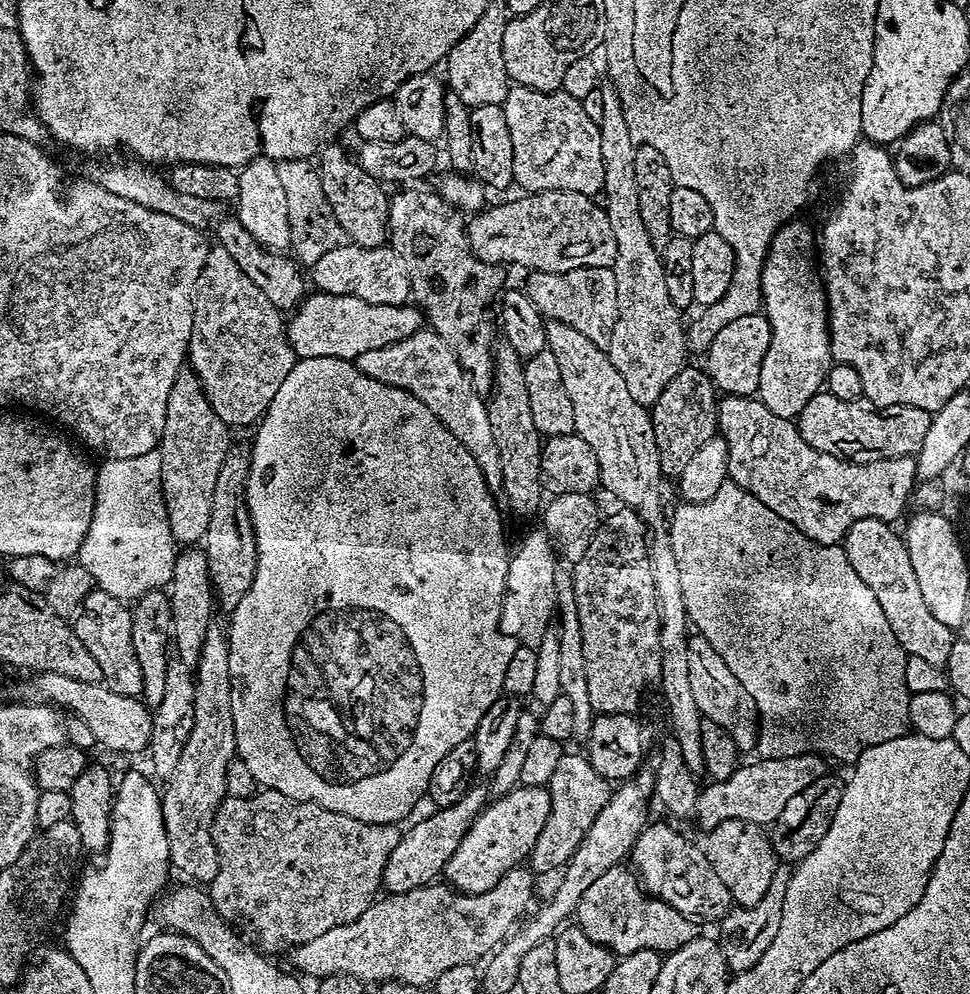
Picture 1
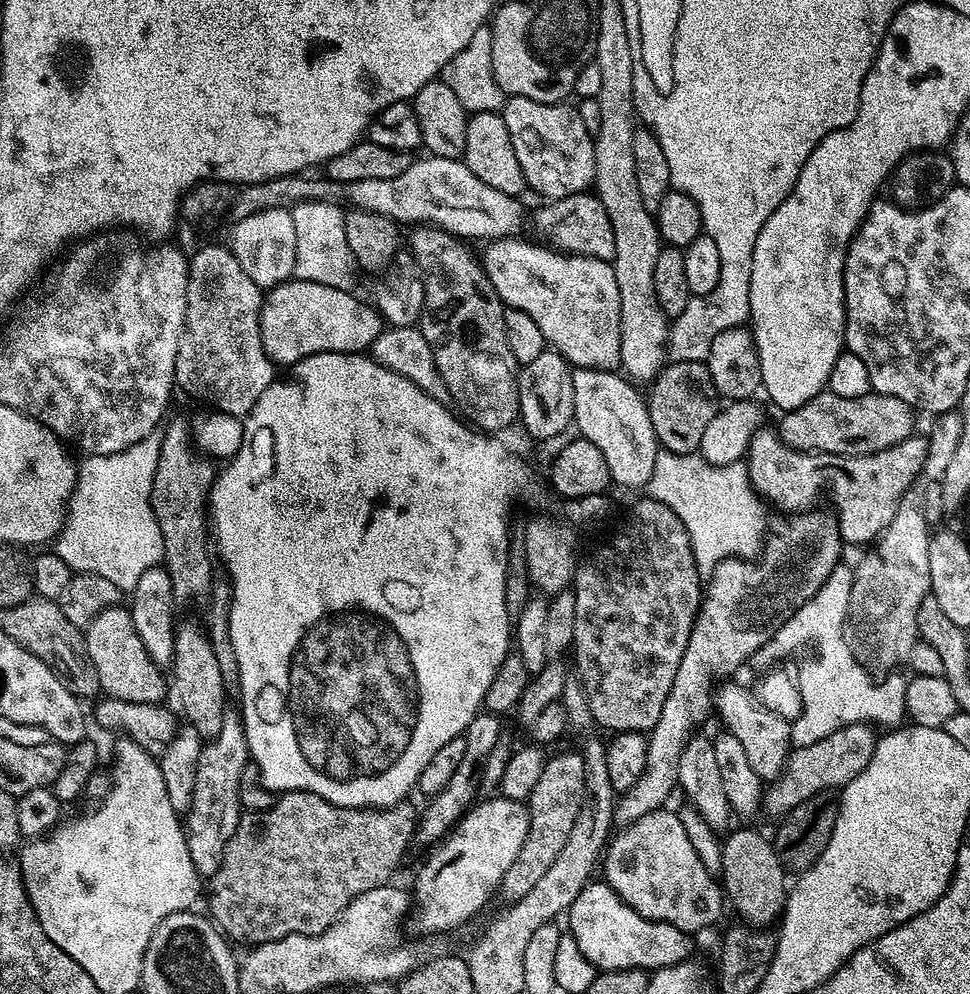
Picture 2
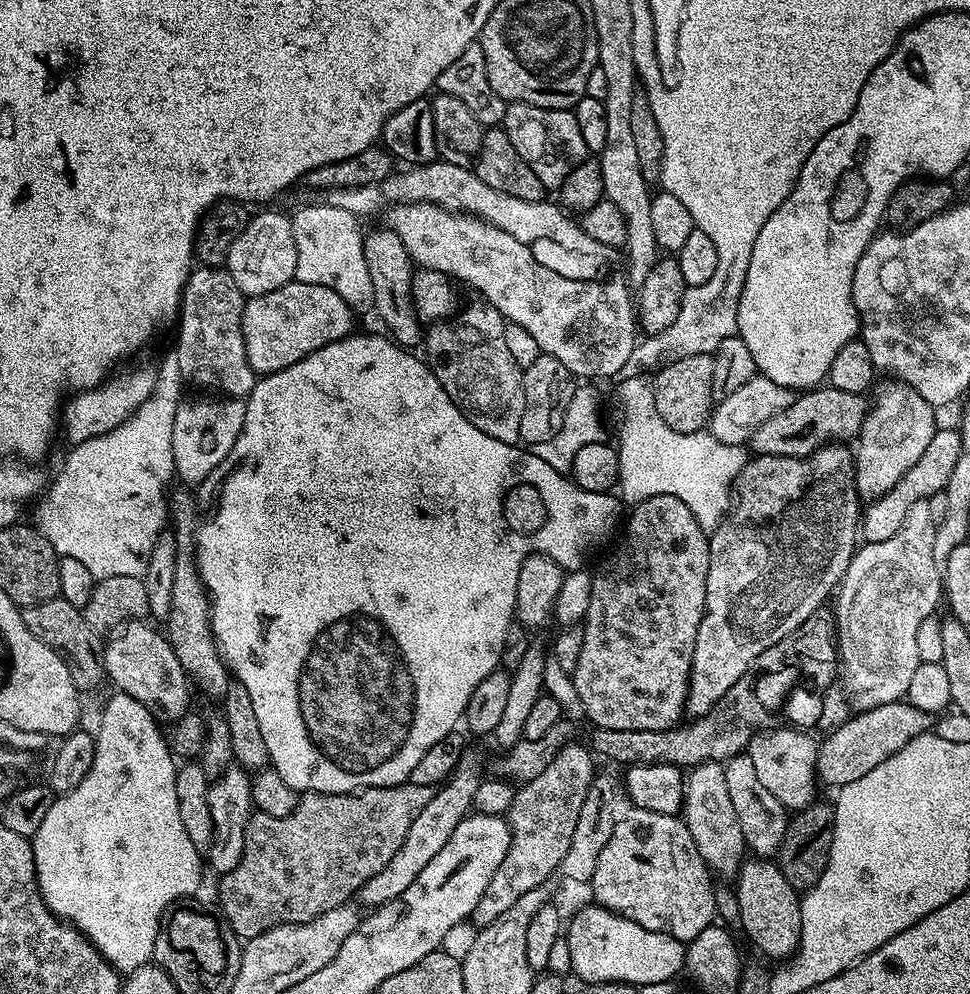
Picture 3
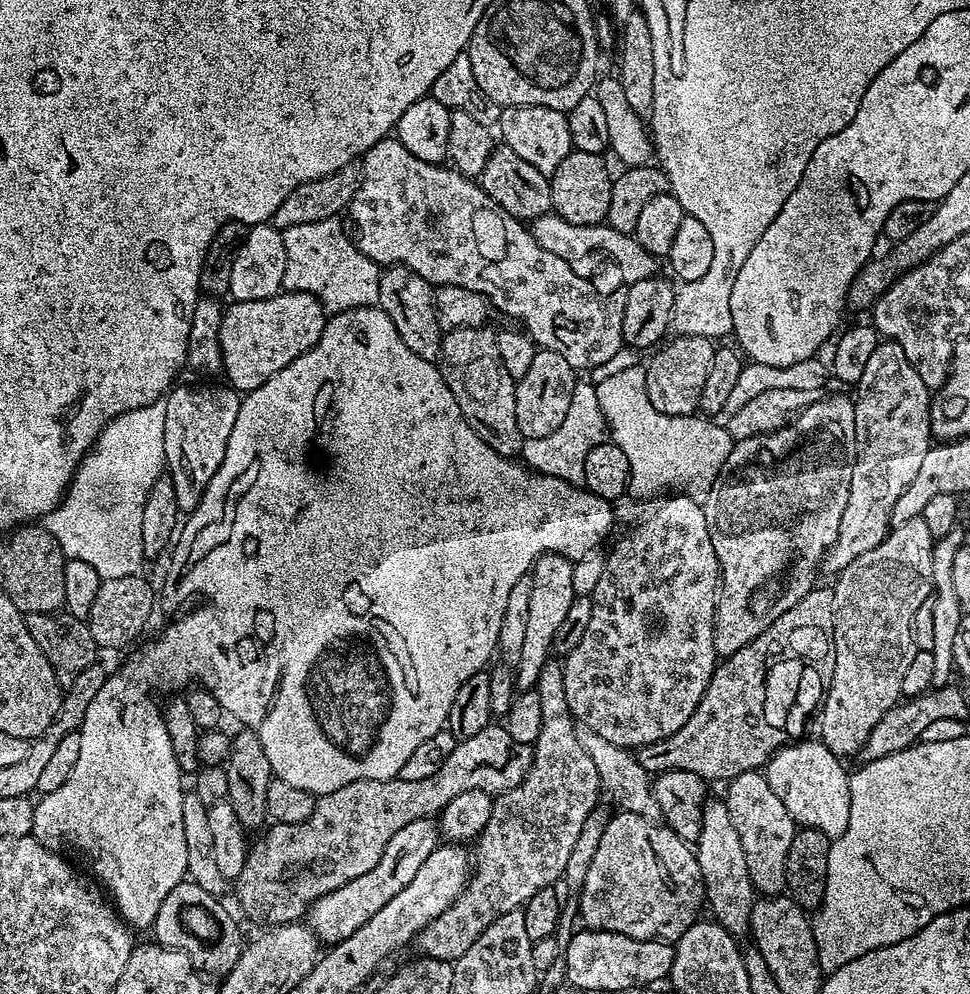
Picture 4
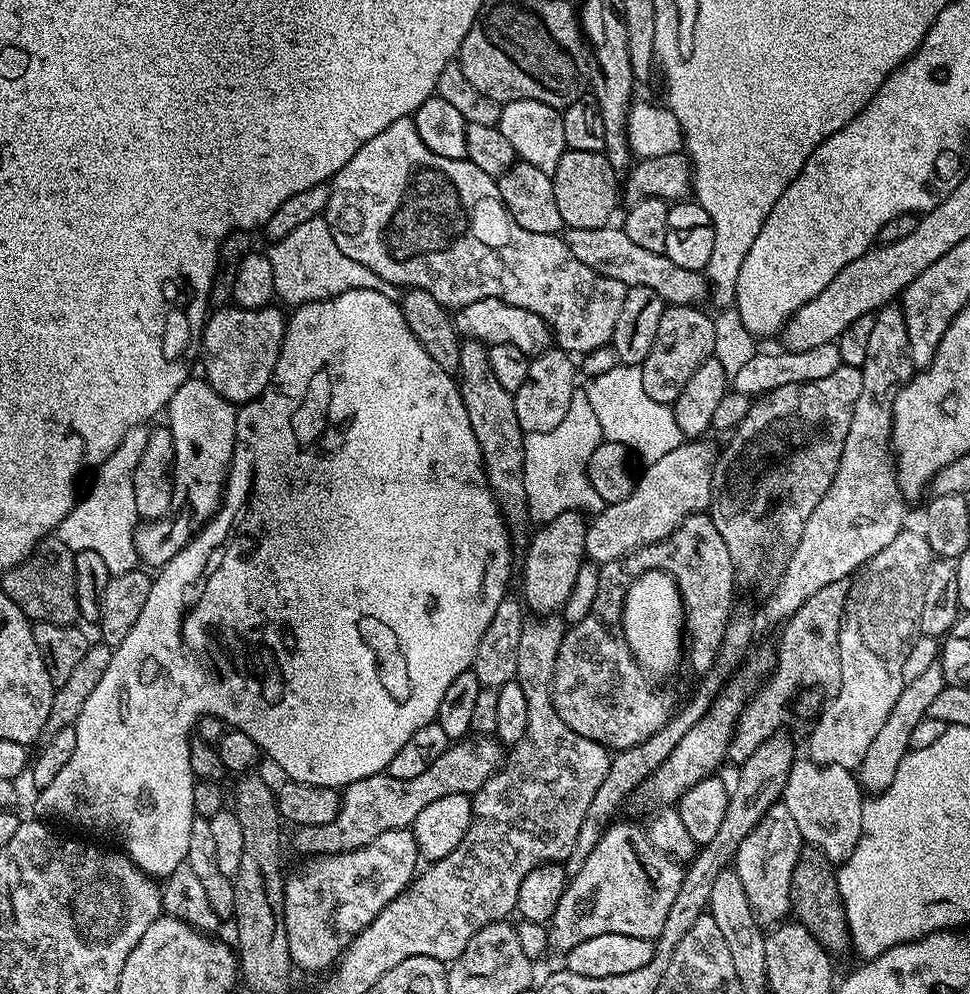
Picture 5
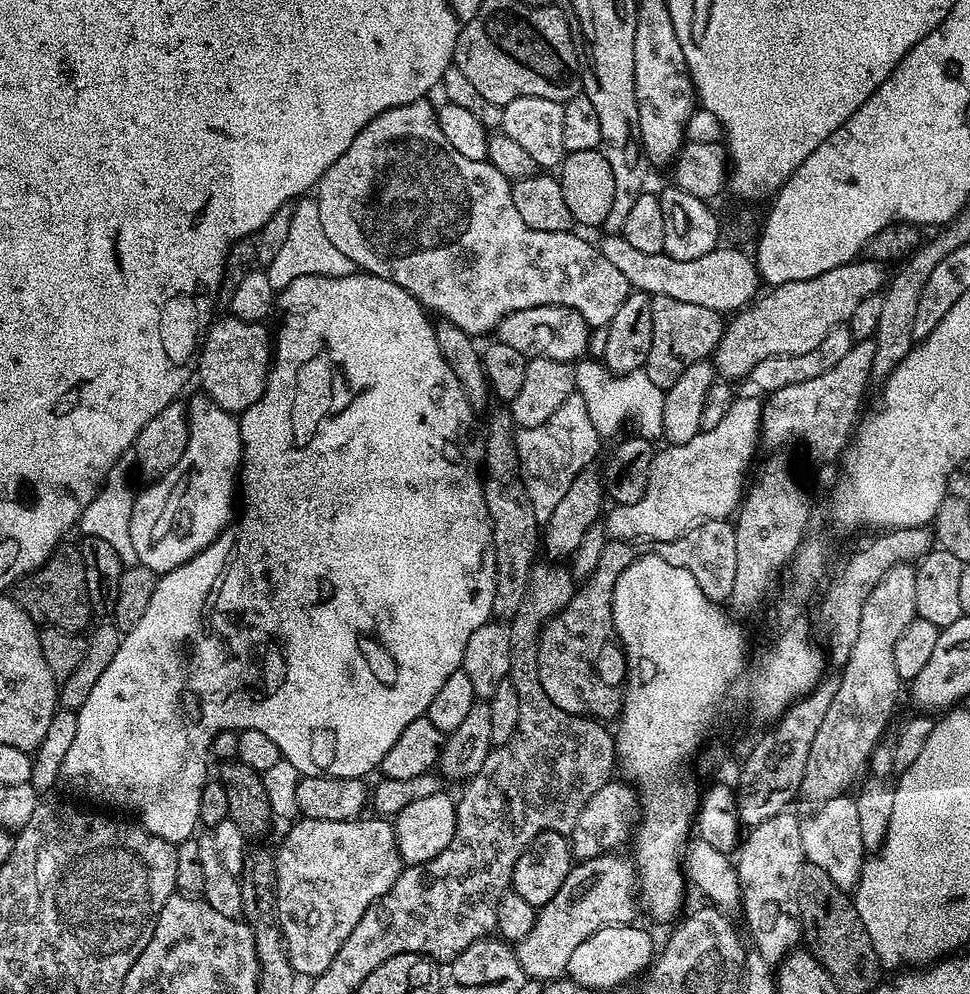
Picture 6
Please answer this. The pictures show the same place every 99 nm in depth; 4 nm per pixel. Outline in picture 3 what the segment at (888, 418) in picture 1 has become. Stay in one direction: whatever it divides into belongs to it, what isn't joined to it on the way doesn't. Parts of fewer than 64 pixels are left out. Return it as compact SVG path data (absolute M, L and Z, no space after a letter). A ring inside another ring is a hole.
M831 386L801 391L786 410L766 418L762 426L752 431L751 451L758 456L808 456L825 444L855 441L870 407L864 399L863 395L846 394L846 390L834 390Z

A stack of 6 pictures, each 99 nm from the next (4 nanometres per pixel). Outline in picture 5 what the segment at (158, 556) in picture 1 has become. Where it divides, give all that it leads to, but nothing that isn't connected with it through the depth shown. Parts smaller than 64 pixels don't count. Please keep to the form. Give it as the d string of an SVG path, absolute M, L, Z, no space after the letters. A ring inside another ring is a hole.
M144 426L128 431L114 452L95 469L93 476L96 477L88 493L77 499L54 533L74 553L94 550L94 554L99 554L102 562L106 562L106 570L112 576L135 572L141 563L136 552L138 517L134 506L134 470L138 470L138 458L142 458L142 450L146 450L148 433L149 429Z

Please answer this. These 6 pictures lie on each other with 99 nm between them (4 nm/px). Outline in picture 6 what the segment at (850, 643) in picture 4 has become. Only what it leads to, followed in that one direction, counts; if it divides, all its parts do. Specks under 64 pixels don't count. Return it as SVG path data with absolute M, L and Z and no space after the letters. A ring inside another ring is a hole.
M899 564L894 566L894 570L890 570L888 574L872 590L866 598L866 602L862 605L862 618L858 618L858 638L854 641L854 650L850 650L850 658L842 665L842 684L839 687L838 694L834 697L834 702L830 703L830 708L826 713L826 718L822 721L822 726L818 729L818 734L814 737L814 742L811 743L809 758L806 760L805 773L802 776L801 786L799 788L799 795L808 799L812 806L819 806L825 804L830 798L835 796L845 795L849 791L848 787L852 783L857 783L856 775L860 771L865 771L866 765L872 759L872 749L877 744L881 743L884 732L884 727L892 720L892 711L896 708L896 691L902 687L902 681L898 670L894 670L894 642L898 642L898 638L902 634L902 630L906 630L906 626L910 626L912 620L917 619L916 607L914 606L914 582L916 581L916 569L912 564Z

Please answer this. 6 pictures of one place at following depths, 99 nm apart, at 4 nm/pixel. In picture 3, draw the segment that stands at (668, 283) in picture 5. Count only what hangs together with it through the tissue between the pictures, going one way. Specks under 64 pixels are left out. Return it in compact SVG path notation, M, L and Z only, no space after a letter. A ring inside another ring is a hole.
M439 158L430 164L408 166L403 170L405 172L397 171L377 184L329 188L323 193L323 203L348 210L359 218L372 216L379 208L384 210L393 204L436 204L451 212L476 216L490 226L498 226L498 230L506 230L506 234L518 238L518 242L529 246L545 244L550 251L556 252L556 256L541 255L542 266L571 280L599 281L603 277L600 275L612 264L613 248L602 246L602 242L594 242L594 238L590 238L590 234L586 234L586 230L582 230L580 224L562 210L559 203L551 204L551 199L526 202L524 198L510 198L510 194L502 194L494 190L494 186L486 186L486 182L482 182L482 178L478 178L471 167L451 165Z

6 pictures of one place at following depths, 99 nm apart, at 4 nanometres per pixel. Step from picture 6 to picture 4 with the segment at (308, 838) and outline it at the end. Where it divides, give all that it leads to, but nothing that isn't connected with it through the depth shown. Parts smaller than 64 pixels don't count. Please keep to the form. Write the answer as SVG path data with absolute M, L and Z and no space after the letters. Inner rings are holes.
M435 819L415 820L410 826L402 826L390 842L386 842L386 850L382 850L382 858L378 858L378 866L366 874L354 878L354 882L346 882L346 886L338 886L330 894L318 898L306 913L306 923L315 934L321 945L331 946L350 938L354 930L361 928L394 894L398 894L418 874L418 869L430 854L441 843L442 837L438 831L438 824Z

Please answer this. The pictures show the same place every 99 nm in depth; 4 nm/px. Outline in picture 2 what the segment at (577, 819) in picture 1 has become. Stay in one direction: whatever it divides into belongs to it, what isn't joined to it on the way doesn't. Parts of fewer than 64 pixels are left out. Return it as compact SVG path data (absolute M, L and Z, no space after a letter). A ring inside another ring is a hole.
M579 751L576 752L564 752L561 756L556 756L545 763L542 770L542 778L538 778L537 784L534 786L534 790L528 795L528 833L526 834L526 842L522 846L522 850L518 850L518 858L514 858L514 863L510 865L510 870L506 870L506 874L502 878L498 892L502 897L505 896L505 901L511 902L513 900L520 900L534 885L542 878L542 874L546 874L546 870L550 870L550 866L554 866L554 858L558 858L558 854L562 854L562 846L566 846L566 838L570 838L570 830L574 826L574 818L578 818L578 810L582 810L582 802L584 801L584 758Z

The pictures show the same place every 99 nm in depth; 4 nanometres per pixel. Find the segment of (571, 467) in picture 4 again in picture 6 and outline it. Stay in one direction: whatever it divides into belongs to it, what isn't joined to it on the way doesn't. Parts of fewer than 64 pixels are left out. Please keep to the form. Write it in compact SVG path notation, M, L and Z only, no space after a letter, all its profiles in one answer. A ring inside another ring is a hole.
M573 393L538 427L521 428L516 434L516 449L519 454L520 476L526 486L527 497L534 509L535 517L545 524L550 514L566 494L567 487L585 468L589 467L600 450L602 438L586 411L585 399Z

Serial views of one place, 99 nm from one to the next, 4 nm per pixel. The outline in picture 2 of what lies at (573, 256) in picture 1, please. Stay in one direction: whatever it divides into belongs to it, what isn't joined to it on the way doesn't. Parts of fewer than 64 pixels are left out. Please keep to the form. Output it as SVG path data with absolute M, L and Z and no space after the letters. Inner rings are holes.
M588 192L570 194L561 200L548 200L536 212L536 228L545 236L553 249L564 254L574 256L589 256L609 262L614 258L614 226L610 226L610 217L606 214L606 206L602 206L600 199Z

